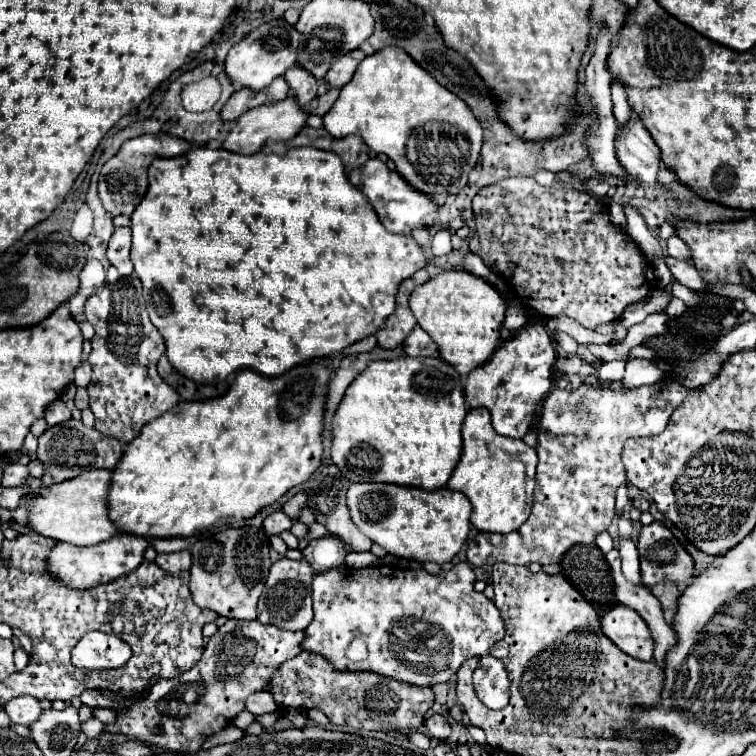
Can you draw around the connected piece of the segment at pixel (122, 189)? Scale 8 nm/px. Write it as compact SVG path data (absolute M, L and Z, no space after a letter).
M140 135L134 139L128 139L128 143L124 143L120 147L120 151L102 167L100 171L100 183L98 183L98 193L100 199L104 203L104 207L108 207L108 211L112 215L132 215L134 209L140 205L140 201L144 199L146 191L148 191L148 167L156 157L178 157L188 153L192 147L192 143L188 143L182 137L174 137L174 135Z

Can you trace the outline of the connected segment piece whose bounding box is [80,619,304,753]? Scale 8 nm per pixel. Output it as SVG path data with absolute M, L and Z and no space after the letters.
M226 621L214 637L210 637L202 659L176 679L162 679L150 687L146 697L134 699L130 709L120 709L114 701L100 691L84 691L82 703L98 703L98 707L112 707L118 711L114 725L108 725L108 733L136 739L152 747L160 747L172 753L194 753L202 743L222 731L242 709L244 699L254 691L268 687L268 675L280 667L280 663L296 657L302 651L304 633L292 633L278 627L262 625L260 621Z

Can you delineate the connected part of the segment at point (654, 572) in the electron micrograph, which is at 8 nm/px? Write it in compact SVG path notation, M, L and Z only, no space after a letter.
M656 521L642 527L636 545L640 555L640 575L646 587L652 587L662 579L690 583L694 571L692 557L684 551L668 527Z

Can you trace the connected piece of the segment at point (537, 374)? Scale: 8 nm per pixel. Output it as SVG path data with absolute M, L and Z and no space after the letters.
M540 323L522 327L514 336L500 345L492 357L468 375L464 395L472 409L484 407L492 415L492 425L498 435L522 439L536 423L542 401L552 389L552 367L556 351L548 330Z

